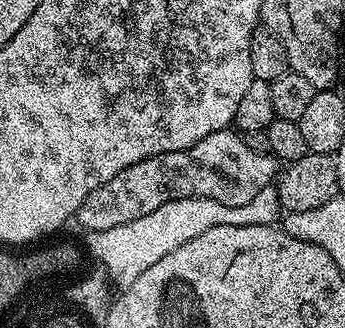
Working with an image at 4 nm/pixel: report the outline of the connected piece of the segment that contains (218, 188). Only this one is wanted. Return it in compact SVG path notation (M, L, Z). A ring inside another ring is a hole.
M226 127L209 133L207 139L194 141L191 147L166 149L159 155L140 158L135 163L123 167L123 171L113 173L111 179L89 190L87 199L79 203L75 221L76 224L79 223L85 228L86 234L91 234L95 231L107 231L110 227L119 227L122 223L132 223L133 220L143 215L151 215L151 211L163 207L163 203L171 203L175 199L202 197L203 199L215 199L215 203L227 203L227 207L243 207L244 204L254 199L259 191L268 185L273 185L278 176L279 161L271 152L250 149L240 132Z

